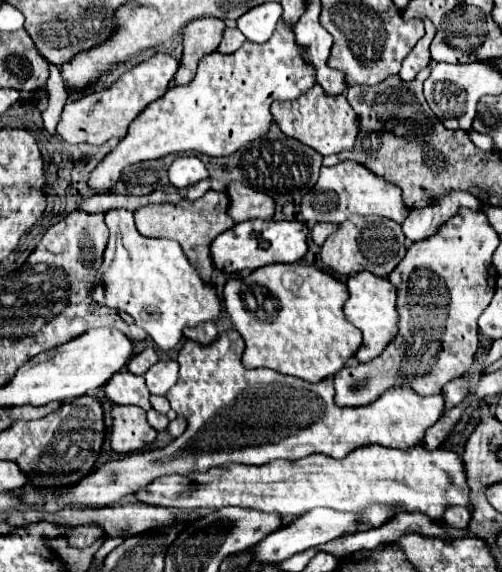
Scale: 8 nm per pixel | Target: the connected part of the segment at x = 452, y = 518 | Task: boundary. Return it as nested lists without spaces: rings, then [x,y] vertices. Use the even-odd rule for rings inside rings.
[[[450,508],[442,520],[452,526],[468,526],[470,524],[470,510],[468,508]]]

